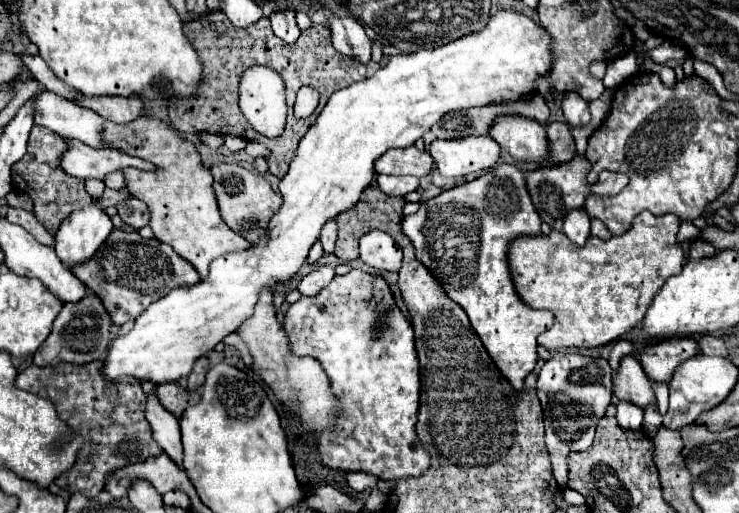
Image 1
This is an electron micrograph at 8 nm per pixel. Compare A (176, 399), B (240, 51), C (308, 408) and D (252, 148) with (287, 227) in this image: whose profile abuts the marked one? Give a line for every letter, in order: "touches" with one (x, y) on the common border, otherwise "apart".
A: touches (165, 382)
B: touches (315, 121)
C: touches (254, 308)
D: apart

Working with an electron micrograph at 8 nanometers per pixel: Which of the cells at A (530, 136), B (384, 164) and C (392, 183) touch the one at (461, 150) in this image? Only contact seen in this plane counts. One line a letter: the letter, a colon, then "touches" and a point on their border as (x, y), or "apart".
A: touches (495, 142)
B: touches (432, 157)
C: apart

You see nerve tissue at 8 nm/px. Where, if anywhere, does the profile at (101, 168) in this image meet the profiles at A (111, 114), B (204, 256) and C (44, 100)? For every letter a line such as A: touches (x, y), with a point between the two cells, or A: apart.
A: apart
B: touches (135, 156)
C: touches (84, 142)

